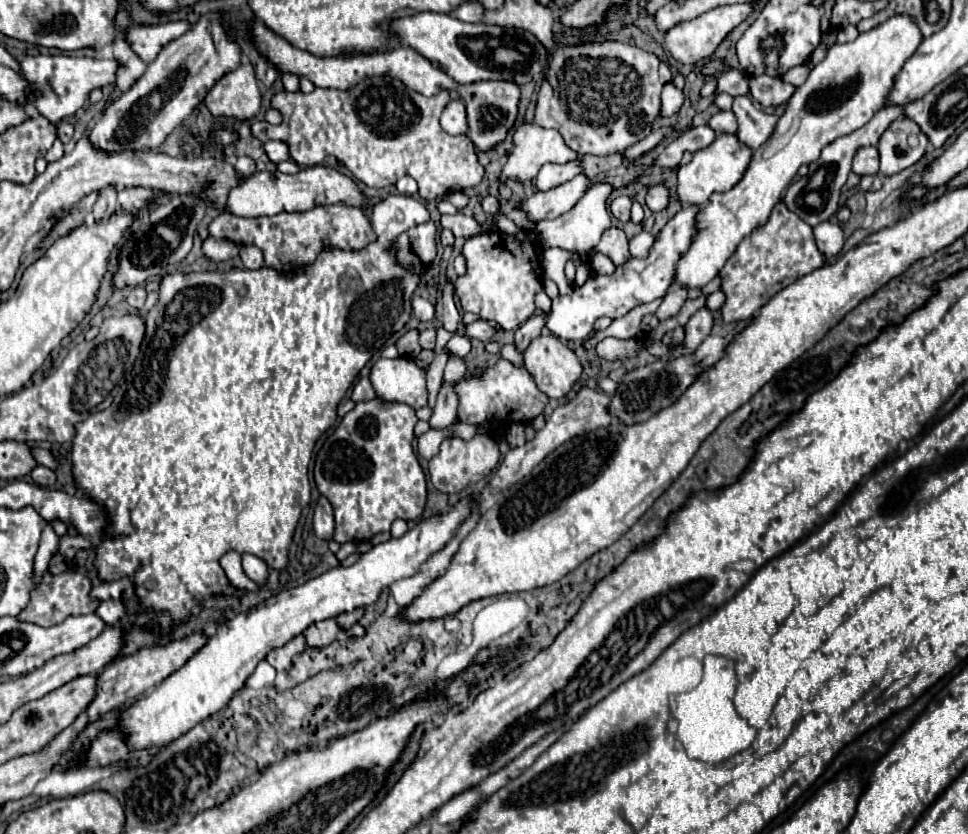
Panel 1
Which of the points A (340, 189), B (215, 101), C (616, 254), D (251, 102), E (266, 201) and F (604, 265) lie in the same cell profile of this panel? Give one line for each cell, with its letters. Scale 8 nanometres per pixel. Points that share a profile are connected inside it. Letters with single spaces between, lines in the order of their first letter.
A E
B D
C
F

